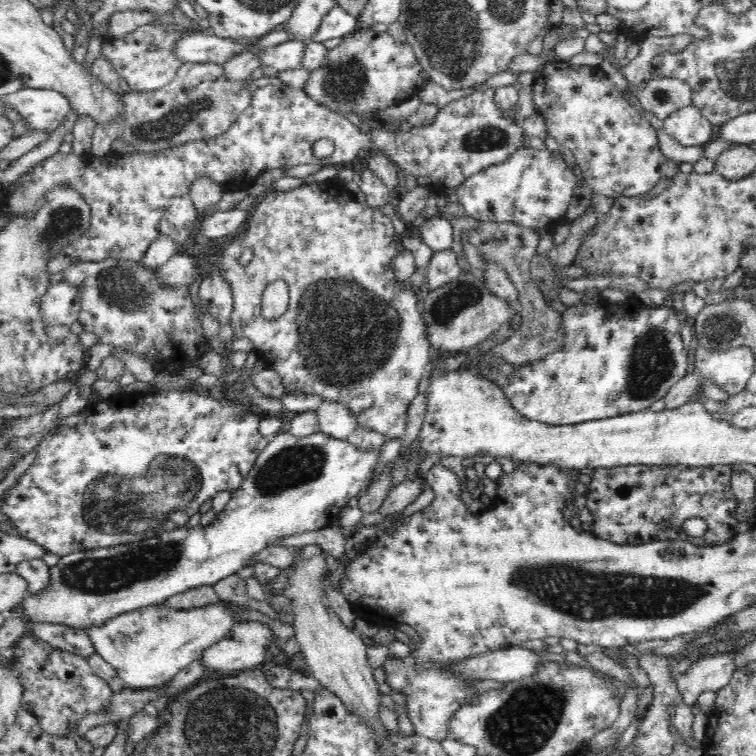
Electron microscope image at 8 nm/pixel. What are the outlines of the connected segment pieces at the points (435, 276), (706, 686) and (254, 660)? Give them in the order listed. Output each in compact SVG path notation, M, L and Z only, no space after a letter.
M448 248L444 251L435 251L432 255L426 274L426 286L429 292L446 286L450 280L456 280L462 274L462 268L457 263L457 255Z
M713 652L698 659L684 674L678 676L678 689L682 691L686 707L691 708L701 697L716 696L716 692L730 682L738 669L735 657L726 653Z
M260 621L234 623L217 643L205 648L203 670L227 675L258 666L266 659L265 646L271 636L273 630Z

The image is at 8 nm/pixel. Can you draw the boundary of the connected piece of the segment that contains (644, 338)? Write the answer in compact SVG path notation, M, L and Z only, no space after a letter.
M598 294L585 296L580 302L576 302L573 306L568 306L561 314L562 325L566 329L566 340L562 344L562 348L554 354L550 354L548 358L534 362L530 366L514 367L514 372L511 374L510 381L502 386L502 391L506 393L506 397L510 399L512 406L519 412L520 415L526 417L527 420L545 423L546 425L564 426L574 425L589 422L590 420L601 420L611 416L627 415L633 412L644 411L660 398L664 398L669 388L674 386L680 379L686 376L687 369L687 349L684 348L682 342L681 322L678 319L676 310L673 307L647 306L638 298L628 298L620 303L608 303Z

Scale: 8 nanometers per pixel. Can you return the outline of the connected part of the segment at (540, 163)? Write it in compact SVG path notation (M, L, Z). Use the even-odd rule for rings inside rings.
M522 148L514 152L508 160L477 172L469 176L458 188L454 190L458 196L458 202L464 206L465 214L480 221L512 222L516 225L538 231L552 222L564 221L569 202L574 196L574 190L578 186L578 180L572 173L572 168L564 161L558 151L547 148L534 149Z

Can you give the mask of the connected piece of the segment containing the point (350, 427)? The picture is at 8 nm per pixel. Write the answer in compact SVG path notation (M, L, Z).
M322 399L314 411L320 433L338 440L348 440L348 436L354 434L356 417L342 401Z

